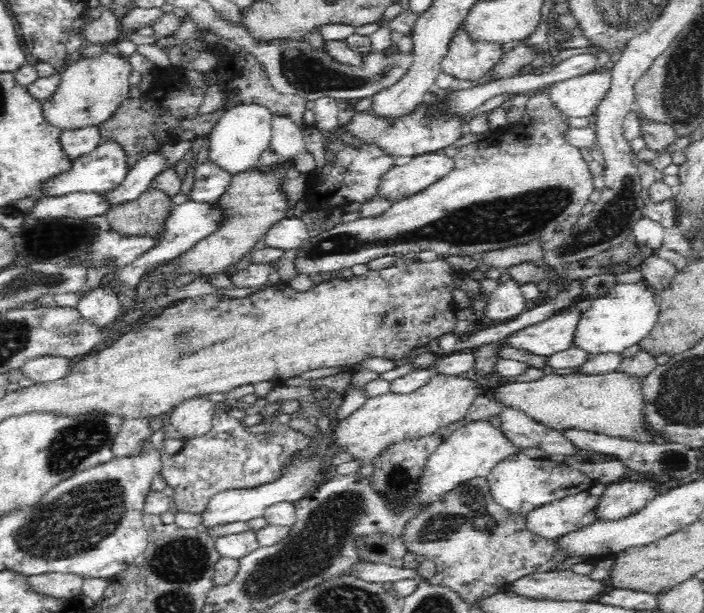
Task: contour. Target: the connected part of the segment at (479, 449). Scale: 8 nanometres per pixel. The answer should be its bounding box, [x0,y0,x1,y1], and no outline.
[420,415,524,507]

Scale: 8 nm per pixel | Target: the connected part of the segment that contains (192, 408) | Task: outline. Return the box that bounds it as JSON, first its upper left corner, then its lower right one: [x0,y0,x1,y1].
[170,394,219,438]

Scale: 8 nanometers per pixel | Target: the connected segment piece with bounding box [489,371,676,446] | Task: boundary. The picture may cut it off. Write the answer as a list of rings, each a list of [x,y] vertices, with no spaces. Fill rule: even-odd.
[[[626,372],[608,374],[548,374],[535,382],[506,382],[503,386],[490,387],[489,394],[501,404],[520,408],[531,418],[542,421],[546,427],[560,430],[574,427],[596,432],[610,438],[621,438],[635,444],[675,444],[672,436],[650,425],[645,407],[643,378]]]

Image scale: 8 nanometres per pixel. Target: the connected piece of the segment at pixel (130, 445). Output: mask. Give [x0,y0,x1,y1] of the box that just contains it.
[111,416,154,459]

